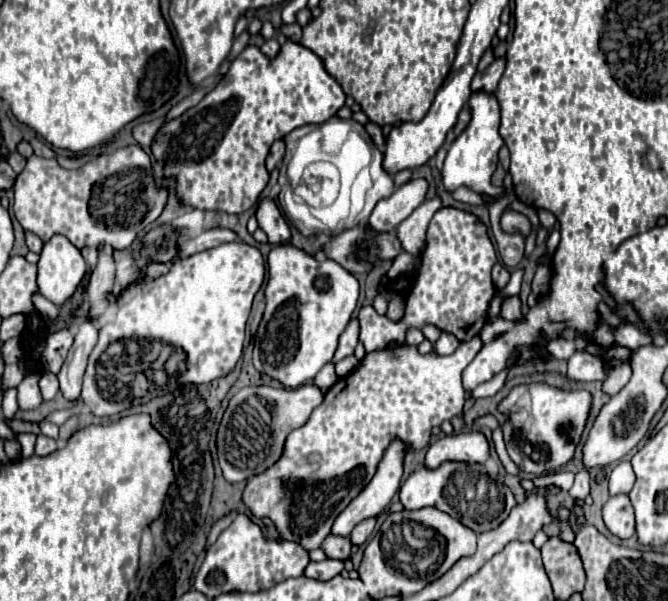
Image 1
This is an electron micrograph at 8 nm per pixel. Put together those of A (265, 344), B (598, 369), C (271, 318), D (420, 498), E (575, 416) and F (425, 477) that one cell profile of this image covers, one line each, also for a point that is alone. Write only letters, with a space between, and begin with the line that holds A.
A C
B
D F
E

